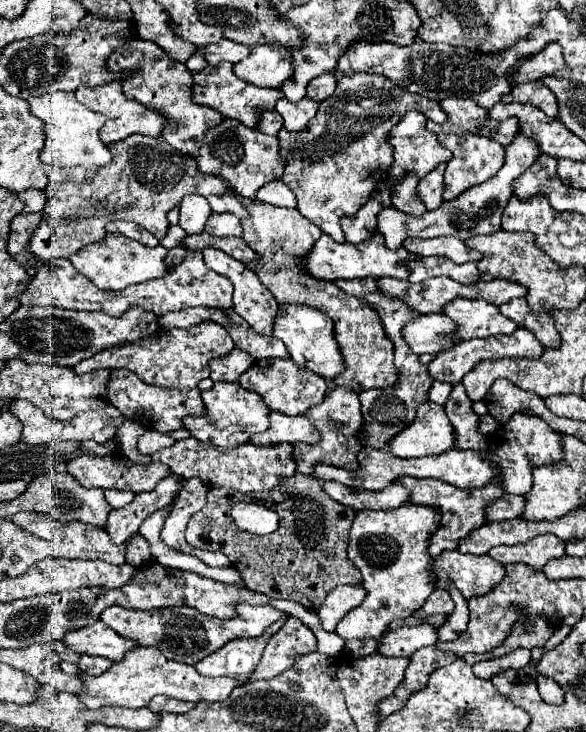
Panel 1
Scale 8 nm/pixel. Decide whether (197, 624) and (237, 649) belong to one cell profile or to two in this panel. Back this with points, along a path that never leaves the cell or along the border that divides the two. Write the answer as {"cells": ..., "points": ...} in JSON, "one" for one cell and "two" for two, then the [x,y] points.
{"cells":"two","points":[[195,666],[200,660],[217,652],[222,646],[225,646],[232,640],[245,637],[247,639],[257,638],[267,631],[274,622],[286,617]]}

